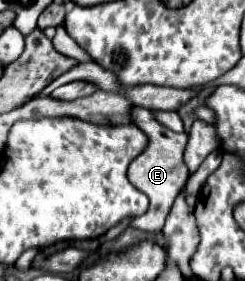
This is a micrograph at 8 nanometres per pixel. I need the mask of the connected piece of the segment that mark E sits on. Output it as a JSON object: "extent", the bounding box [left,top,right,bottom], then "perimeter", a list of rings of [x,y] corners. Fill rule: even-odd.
{"extent":[128,106,188,232],"perimeter":[[[132,106],[130,108],[130,116],[134,120],[134,124],[144,130],[150,138],[150,144],[148,148],[136,156],[128,168],[128,178],[130,182],[142,190],[146,196],[150,196],[150,208],[146,214],[134,218],[130,222],[130,228],[136,228],[136,230],[144,230],[144,232],[160,232],[164,222],[166,222],[166,216],[170,214],[170,208],[174,204],[174,200],[178,198],[178,194],[182,192],[186,180],[188,180],[188,166],[184,164],[184,148],[186,148],[186,142],[188,142],[188,134],[186,132],[172,132],[164,126],[160,126],[146,108],[138,108],[138,106]]]}

